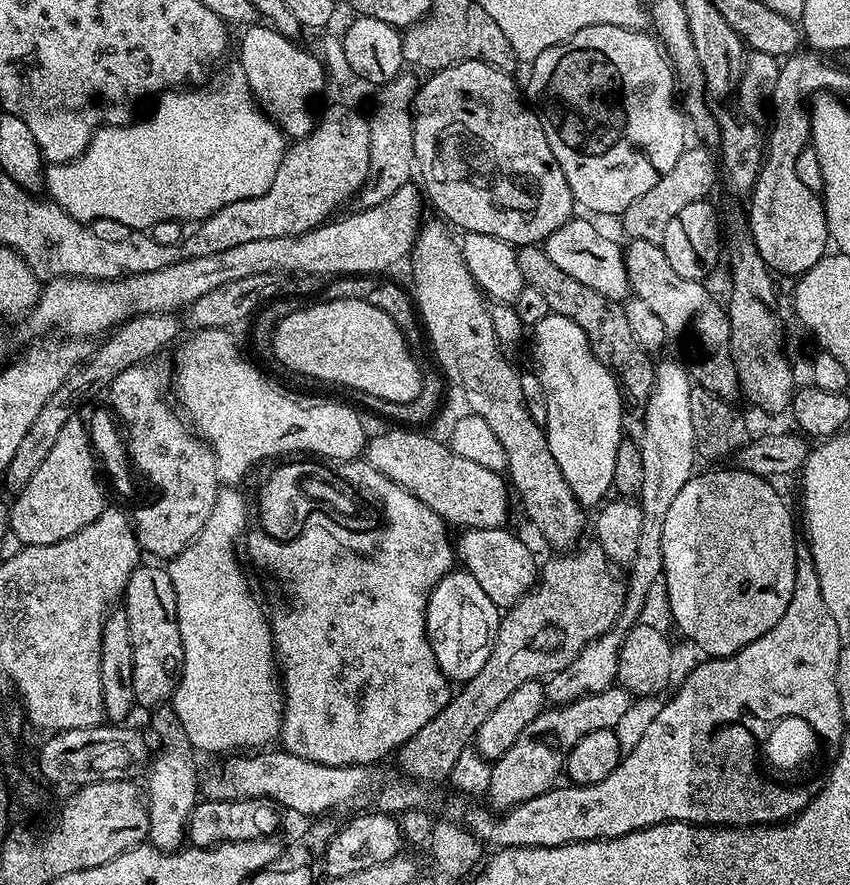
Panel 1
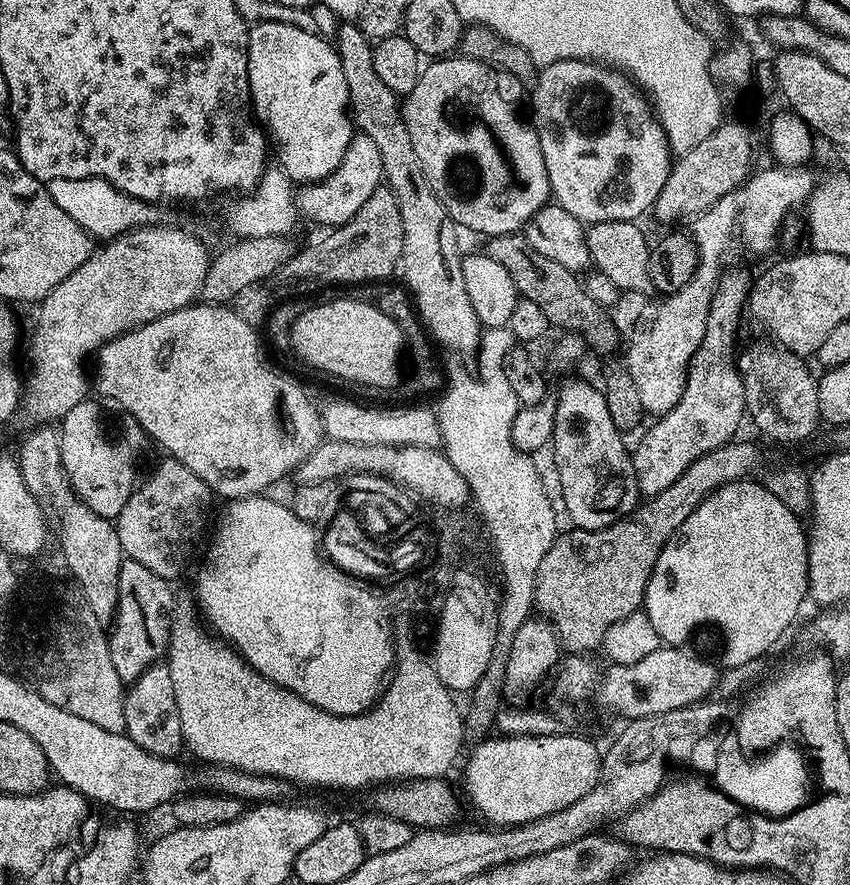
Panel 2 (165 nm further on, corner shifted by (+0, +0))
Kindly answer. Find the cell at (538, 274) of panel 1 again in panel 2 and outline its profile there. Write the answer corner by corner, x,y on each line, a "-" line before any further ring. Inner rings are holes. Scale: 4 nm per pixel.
511,232
501,236
489,236
486,240
486,251
494,262
506,266
506,274
514,278
514,286
520,296
530,298
546,314
549,325
553,329
564,328
565,333
579,334
585,345
592,348
600,355
600,358
608,358
613,355
616,347
621,347
622,332
616,329
616,324
607,316
605,309
590,294
586,294
584,281
577,273
566,270
566,266
544,257
539,250
530,246
528,237
520,232

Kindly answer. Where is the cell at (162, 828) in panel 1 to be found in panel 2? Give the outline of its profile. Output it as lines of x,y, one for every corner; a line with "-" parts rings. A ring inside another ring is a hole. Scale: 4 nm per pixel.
157,662
150,665
132,684
127,685
124,693
124,713
126,726
124,732
142,750
155,756
176,758
185,747
182,722
178,718
178,702
174,702
174,682
170,679
167,663

